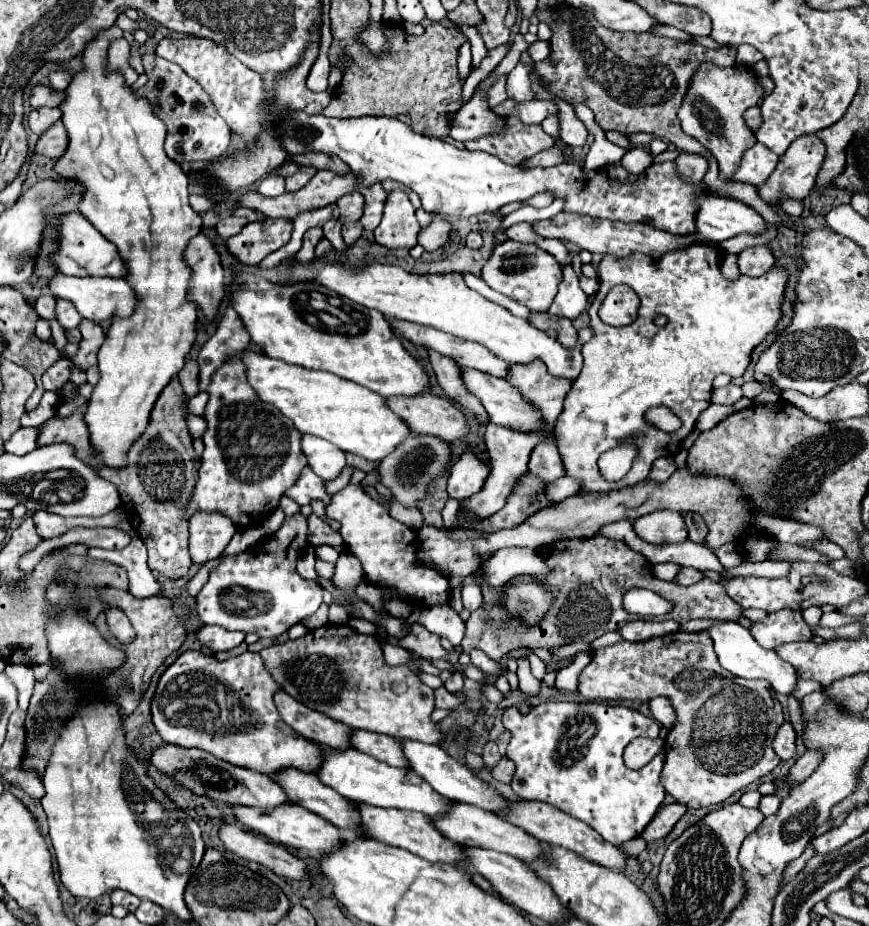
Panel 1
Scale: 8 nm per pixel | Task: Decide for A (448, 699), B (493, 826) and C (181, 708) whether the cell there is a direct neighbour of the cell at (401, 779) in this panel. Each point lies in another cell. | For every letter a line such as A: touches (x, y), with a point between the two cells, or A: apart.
A: apart
B: touches (443, 814)
C: touches (320, 758)

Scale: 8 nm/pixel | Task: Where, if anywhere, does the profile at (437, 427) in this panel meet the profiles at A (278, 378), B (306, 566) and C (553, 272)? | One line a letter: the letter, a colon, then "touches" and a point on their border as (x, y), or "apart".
A: touches (398, 415)
B: apart
C: apart

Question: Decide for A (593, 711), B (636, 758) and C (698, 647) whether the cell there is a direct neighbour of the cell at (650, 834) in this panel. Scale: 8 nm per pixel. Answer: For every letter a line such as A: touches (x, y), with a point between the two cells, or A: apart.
A: touches (650, 820)
B: apart
C: touches (682, 803)

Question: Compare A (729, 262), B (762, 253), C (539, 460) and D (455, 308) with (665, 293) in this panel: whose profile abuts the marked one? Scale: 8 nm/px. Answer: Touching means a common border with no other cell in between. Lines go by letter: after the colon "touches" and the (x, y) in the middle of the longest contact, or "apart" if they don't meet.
A: touches (723, 271)
B: touches (760, 274)
C: touches (560, 456)
D: touches (581, 353)

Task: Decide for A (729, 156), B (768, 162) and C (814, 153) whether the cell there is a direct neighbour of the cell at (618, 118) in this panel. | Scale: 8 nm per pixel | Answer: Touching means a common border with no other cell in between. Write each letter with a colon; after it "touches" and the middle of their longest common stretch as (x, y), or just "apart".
A: touches (693, 136)
B: touches (745, 182)
C: touches (761, 197)

